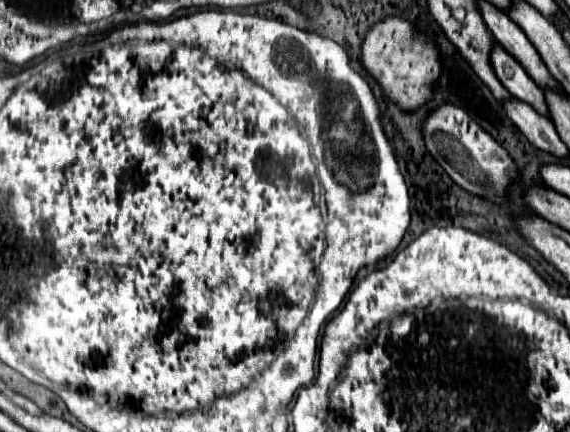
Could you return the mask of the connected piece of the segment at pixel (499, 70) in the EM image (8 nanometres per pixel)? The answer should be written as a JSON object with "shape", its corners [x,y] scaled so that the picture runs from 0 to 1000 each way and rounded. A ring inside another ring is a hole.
{"shape":[[[867,106],[863,153],[867,153],[867,167],[870,167],[874,185],[884,194],[884,204],[902,227],[930,241],[933,250],[940,250],[940,259],[947,259],[958,273],[965,269],[961,241],[954,231],[954,213],[947,204],[940,204],[940,190],[919,167],[919,157],[884,111]]]}

